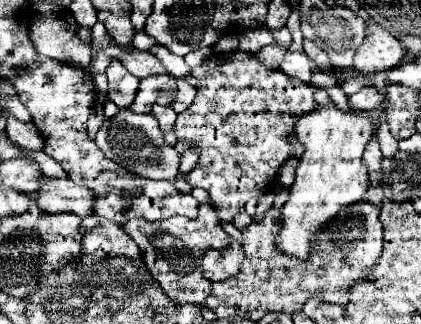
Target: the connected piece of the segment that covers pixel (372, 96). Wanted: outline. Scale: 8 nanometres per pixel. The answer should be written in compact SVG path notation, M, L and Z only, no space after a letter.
M363 88L357 94L349 96L349 106L351 110L361 110L361 112L371 112L383 104L383 94L377 92L375 88Z

